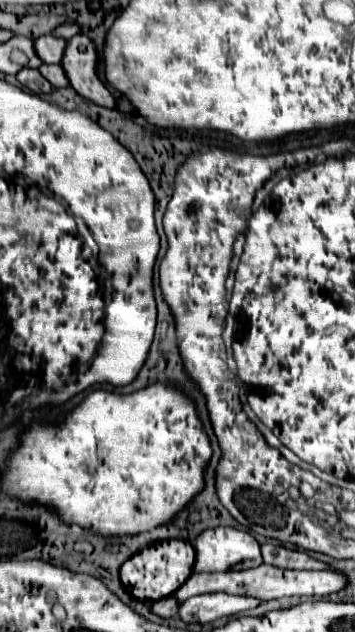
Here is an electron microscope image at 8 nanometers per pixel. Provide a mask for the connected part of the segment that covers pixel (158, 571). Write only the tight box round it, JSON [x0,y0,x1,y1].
[120,539,194,601]

